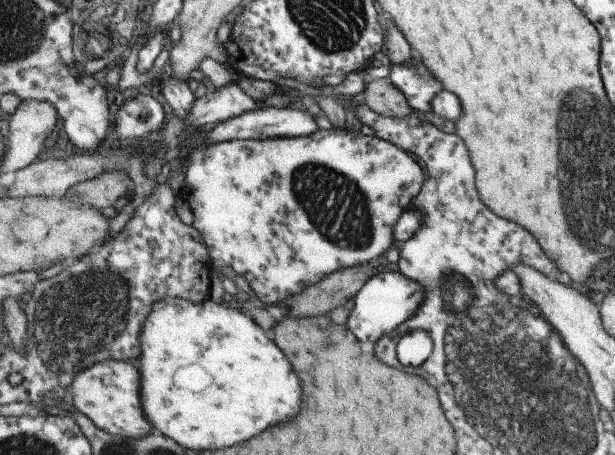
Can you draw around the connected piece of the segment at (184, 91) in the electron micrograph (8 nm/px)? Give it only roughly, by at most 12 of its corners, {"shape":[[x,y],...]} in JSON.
{"shape":[[166,74],[162,92],[183,120],[191,116],[196,93],[188,81]]}

